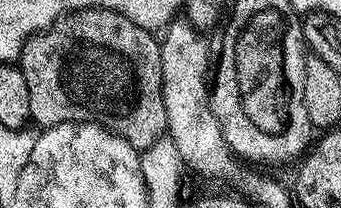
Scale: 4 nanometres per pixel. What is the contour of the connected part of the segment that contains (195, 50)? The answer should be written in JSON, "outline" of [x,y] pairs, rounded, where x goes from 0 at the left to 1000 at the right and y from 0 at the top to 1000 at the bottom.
{"outline":[[[540,87],[510,91],[507,111],[481,139],[478,168],[466,207],[472,216],[472,351],[478,356],[478,490],[496,591],[490,654],[510,673],[545,813],[566,822],[569,808],[589,846],[628,846],[636,865],[672,865],[695,827],[698,774],[654,663],[654,625],[642,625],[642,587],[630,548],[619,548],[613,505],[619,269],[613,288],[613,231],[601,216],[598,183],[589,178],[598,168]]]}

